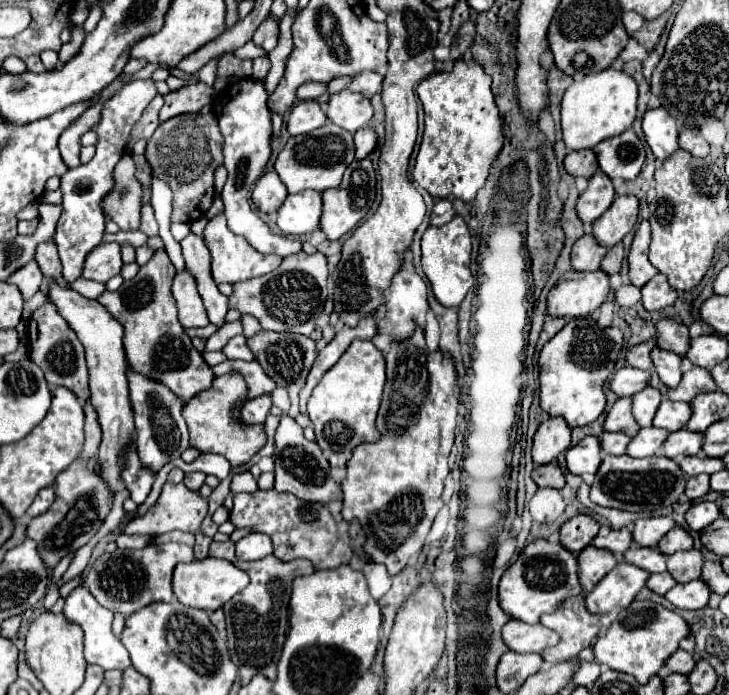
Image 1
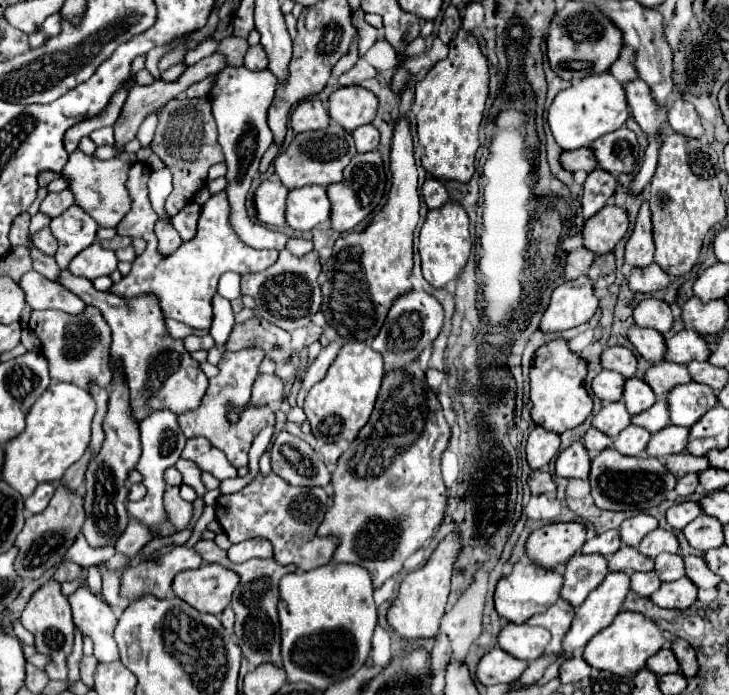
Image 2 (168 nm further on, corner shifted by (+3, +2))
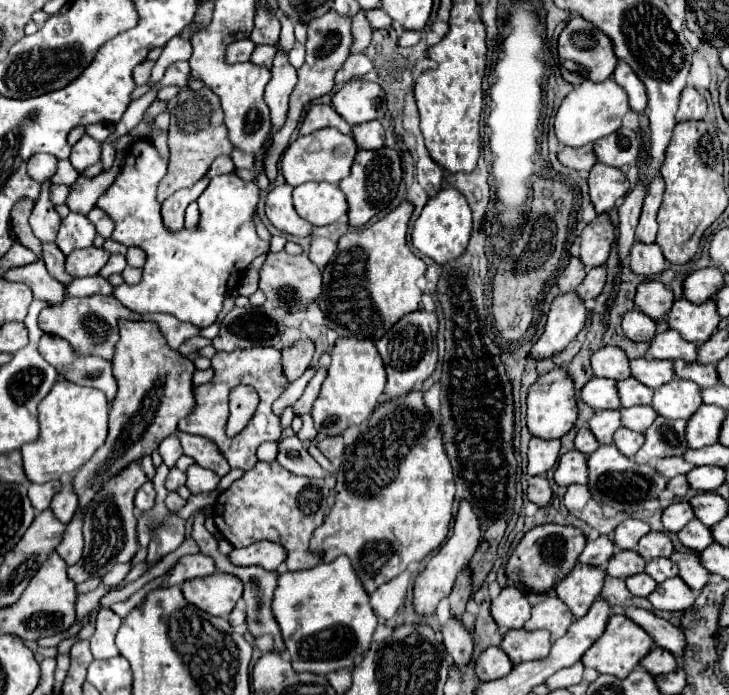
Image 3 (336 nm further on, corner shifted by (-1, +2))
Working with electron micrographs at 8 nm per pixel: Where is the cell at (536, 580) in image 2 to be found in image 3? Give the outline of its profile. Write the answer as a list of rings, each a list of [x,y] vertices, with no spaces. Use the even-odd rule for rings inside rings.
[[[506,586],[492,600],[490,614],[500,628],[508,628],[508,630],[522,628],[524,622],[530,618],[532,605],[548,596],[556,596],[555,589],[544,594],[530,594],[524,590],[518,590],[516,586]]]

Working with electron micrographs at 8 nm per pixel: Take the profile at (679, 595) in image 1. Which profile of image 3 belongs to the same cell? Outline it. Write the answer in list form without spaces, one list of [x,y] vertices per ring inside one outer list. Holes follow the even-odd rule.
[[[676,576],[658,584],[656,590],[648,596],[648,600],[658,610],[686,610],[694,604],[696,598],[692,590],[684,584],[684,580]]]

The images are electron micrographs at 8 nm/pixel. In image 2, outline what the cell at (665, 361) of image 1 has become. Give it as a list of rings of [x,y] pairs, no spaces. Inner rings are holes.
[[[632,326],[628,332],[628,340],[634,344],[634,348],[650,362],[650,364],[660,364],[664,362],[666,356],[666,344],[660,332],[652,328],[640,328]]]

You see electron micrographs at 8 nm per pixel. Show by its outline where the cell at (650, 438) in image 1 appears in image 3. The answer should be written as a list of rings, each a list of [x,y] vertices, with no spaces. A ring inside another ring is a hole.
[[[618,428],[616,434],[614,434],[614,444],[616,444],[616,448],[618,448],[624,456],[628,456],[628,458],[632,458],[632,456],[640,450],[640,444],[642,444],[642,442],[644,442],[644,436],[642,436],[642,434],[632,432],[632,430],[626,430],[626,428]]]

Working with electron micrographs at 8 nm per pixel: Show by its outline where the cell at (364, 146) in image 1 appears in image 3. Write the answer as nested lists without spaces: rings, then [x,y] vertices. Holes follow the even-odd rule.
[[[378,120],[354,126],[352,134],[354,134],[354,140],[356,140],[358,148],[378,150],[378,148],[384,146],[384,128],[382,128],[382,124]]]

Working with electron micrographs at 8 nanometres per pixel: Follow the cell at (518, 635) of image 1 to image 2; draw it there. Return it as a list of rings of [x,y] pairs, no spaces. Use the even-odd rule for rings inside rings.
[[[508,622],[498,634],[498,644],[504,652],[528,662],[540,658],[548,642],[550,642],[550,632],[546,628],[528,626],[528,624],[516,626]]]

